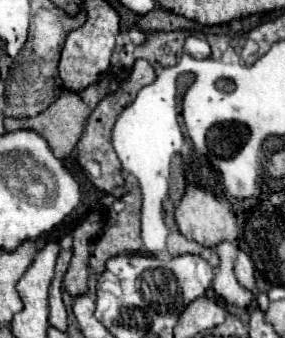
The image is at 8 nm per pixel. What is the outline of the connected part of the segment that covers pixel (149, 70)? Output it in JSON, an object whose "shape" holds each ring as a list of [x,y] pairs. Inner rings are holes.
{"shape":[[[143,59],[135,61],[133,71],[131,71],[131,75],[129,75],[129,81],[127,81],[123,87],[119,87],[113,95],[105,97],[105,99],[95,107],[95,111],[93,111],[91,117],[87,119],[87,127],[85,127],[79,143],[77,143],[77,149],[79,149],[79,165],[83,167],[87,179],[89,179],[95,187],[99,187],[101,191],[113,195],[115,199],[121,199],[121,197],[123,197],[123,193],[125,193],[125,191],[123,191],[125,181],[123,181],[123,175],[121,175],[121,161],[119,161],[119,157],[117,157],[117,153],[115,153],[115,149],[113,149],[113,143],[111,143],[111,131],[113,131],[113,125],[115,125],[121,109],[125,109],[125,105],[131,105],[131,103],[135,101],[137,93],[139,93],[145,85],[153,83],[155,77],[157,77],[157,75],[155,75],[155,69],[153,69],[147,61],[143,61]]]}

